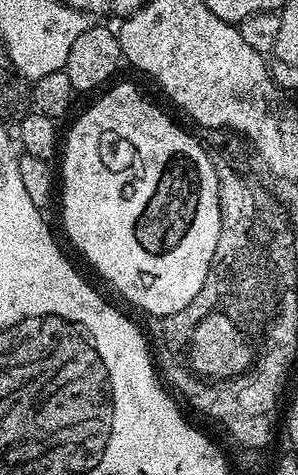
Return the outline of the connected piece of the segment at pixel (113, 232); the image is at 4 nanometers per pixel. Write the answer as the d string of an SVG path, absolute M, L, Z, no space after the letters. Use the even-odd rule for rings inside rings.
M112 84L75 122L71 130L66 130L65 144L61 149L63 173L61 169L61 197L63 193L63 225L67 228L67 237L75 244L75 249L124 297L132 301L139 309L152 313L155 319L162 319L189 307L197 291L205 284L213 263L214 251L217 250L218 233L221 231L221 211L219 210L219 188L213 163L208 157L208 150L202 149L183 129L178 129L149 98L143 97L139 89L131 85Z

